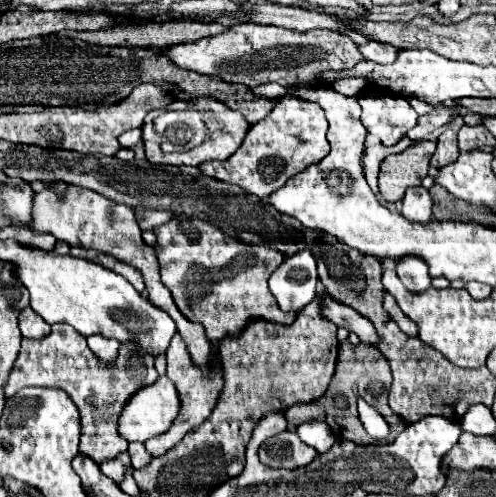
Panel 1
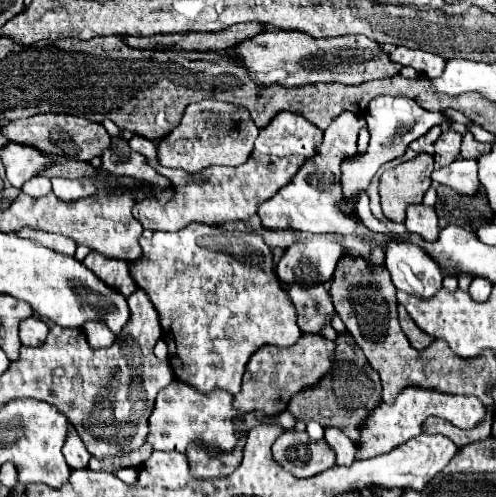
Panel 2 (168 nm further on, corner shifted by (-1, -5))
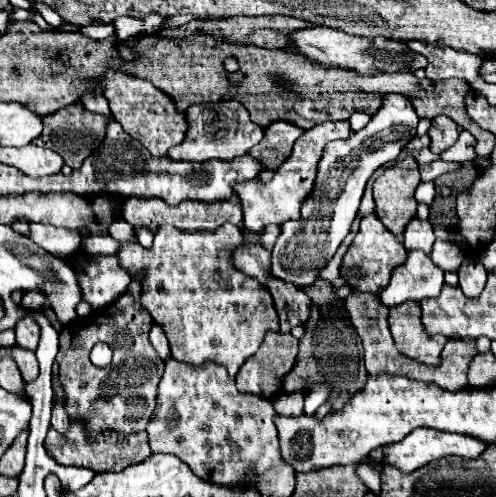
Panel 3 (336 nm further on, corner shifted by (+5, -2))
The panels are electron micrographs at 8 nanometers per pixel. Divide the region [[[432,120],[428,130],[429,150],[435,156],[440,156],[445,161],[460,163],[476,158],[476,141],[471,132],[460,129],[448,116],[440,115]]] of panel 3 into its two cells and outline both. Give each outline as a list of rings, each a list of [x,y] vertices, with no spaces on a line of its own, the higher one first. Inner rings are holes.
[[[440,115],[432,120],[432,125],[428,130],[430,137],[429,150],[435,156],[440,156],[442,152],[451,148],[454,142],[457,142],[460,127],[448,116]]]
[[[460,129],[459,138],[457,142],[454,142],[451,148],[445,150],[440,155],[440,158],[449,162],[460,162],[464,163],[472,161],[476,158],[476,141],[471,135],[471,132]]]

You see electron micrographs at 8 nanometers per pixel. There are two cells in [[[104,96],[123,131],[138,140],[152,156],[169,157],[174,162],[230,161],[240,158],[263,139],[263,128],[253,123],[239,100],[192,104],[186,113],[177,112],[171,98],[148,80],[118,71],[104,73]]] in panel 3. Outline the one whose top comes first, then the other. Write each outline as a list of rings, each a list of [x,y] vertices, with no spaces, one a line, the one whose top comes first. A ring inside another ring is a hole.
[[[118,71],[104,73],[104,96],[123,131],[138,140],[152,156],[166,157],[169,148],[185,139],[186,113],[177,112],[171,98],[155,88],[148,80],[134,78]]]
[[[239,100],[192,104],[192,107],[187,108],[186,121],[188,127],[185,139],[169,148],[166,154],[174,162],[230,161],[250,153],[263,139],[264,129],[251,121],[249,111]]]

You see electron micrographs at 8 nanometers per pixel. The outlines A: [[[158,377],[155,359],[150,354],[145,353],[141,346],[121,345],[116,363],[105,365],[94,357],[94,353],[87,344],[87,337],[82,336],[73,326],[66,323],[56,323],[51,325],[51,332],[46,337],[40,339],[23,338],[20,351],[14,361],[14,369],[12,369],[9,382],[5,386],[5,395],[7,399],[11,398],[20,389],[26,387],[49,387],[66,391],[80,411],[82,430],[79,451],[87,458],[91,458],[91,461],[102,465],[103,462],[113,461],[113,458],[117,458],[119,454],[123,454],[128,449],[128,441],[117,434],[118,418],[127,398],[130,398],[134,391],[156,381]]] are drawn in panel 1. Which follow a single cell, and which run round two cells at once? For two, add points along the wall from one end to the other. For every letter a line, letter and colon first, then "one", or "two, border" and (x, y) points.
A: one

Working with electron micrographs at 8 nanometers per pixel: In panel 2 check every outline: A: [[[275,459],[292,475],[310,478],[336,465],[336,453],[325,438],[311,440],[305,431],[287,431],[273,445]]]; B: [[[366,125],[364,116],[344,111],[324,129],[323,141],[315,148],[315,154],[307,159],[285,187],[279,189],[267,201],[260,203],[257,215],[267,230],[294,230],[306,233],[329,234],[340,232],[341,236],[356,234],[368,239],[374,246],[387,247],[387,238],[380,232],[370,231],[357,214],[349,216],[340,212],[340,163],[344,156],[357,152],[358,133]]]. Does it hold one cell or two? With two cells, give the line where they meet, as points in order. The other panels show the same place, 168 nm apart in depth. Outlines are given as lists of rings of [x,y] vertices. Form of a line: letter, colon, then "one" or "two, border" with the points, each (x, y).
A: one
B: one

